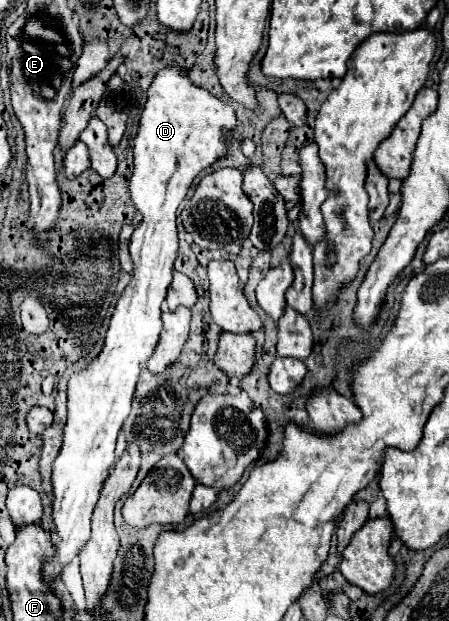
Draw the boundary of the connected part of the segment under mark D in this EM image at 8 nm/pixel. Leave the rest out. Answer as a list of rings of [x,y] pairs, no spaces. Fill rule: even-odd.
[[[164,68],[156,74],[154,82],[148,88],[148,100],[146,106],[140,114],[140,124],[138,124],[138,134],[134,138],[134,172],[130,178],[130,194],[136,204],[136,210],[142,212],[142,222],[134,230],[132,240],[130,240],[130,256],[134,262],[134,272],[132,280],[122,292],[106,338],[100,354],[92,358],[82,370],[74,372],[70,382],[68,382],[68,418],[64,424],[64,434],[62,434],[62,448],[52,462],[52,516],[56,524],[56,536],[58,542],[54,544],[54,554],[44,560],[42,564],[42,576],[48,586],[52,586],[62,570],[72,562],[74,556],[84,548],[90,536],[90,516],[96,508],[96,500],[100,496],[100,488],[104,480],[108,478],[110,468],[114,466],[116,460],[116,438],[118,432],[130,414],[130,404],[132,404],[132,394],[134,386],[140,374],[140,366],[152,356],[160,330],[162,330],[162,320],[160,320],[160,304],[166,298],[166,290],[172,282],[172,270],[174,270],[174,260],[178,254],[178,234],[176,234],[176,208],[178,204],[186,198],[186,192],[192,184],[192,180],[214,164],[218,158],[226,154],[226,148],[230,142],[230,132],[236,126],[236,116],[234,108],[220,98],[212,96],[208,90],[192,84],[180,68]]]

